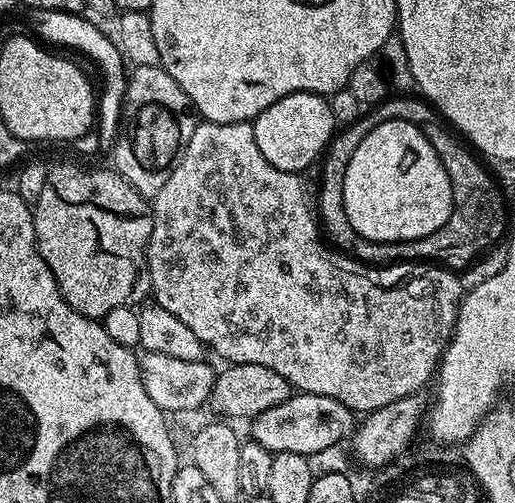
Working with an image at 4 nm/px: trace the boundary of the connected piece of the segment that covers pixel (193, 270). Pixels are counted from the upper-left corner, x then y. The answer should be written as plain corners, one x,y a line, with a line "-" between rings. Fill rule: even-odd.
199,122
192,133
192,141
188,141
188,149
184,149
184,157
176,169
172,169
172,177
160,193
152,200
154,220
152,221
152,237
146,246
146,264
150,270
150,289
153,302
159,303
172,317
184,321
196,337
200,337
203,348
215,351
227,364
247,363
248,365
264,365
280,373
291,385
302,393
316,393
324,397
332,397
340,401
346,408
355,413
369,413
376,409
384,409
384,405
392,405
392,401
400,401
409,395
419,394
426,382
435,378
442,354
446,352
446,344
454,335
454,326
458,320
458,307
462,304
464,286
453,275
453,270
426,271
399,287
381,287
373,283
366,275
357,275
354,271
345,271
336,260
330,259
326,252
327,244
320,234
320,223
312,210
312,203
306,200
306,187
302,184
303,176
293,171
276,169
260,153
260,145
256,145
253,122
249,123
208,123

